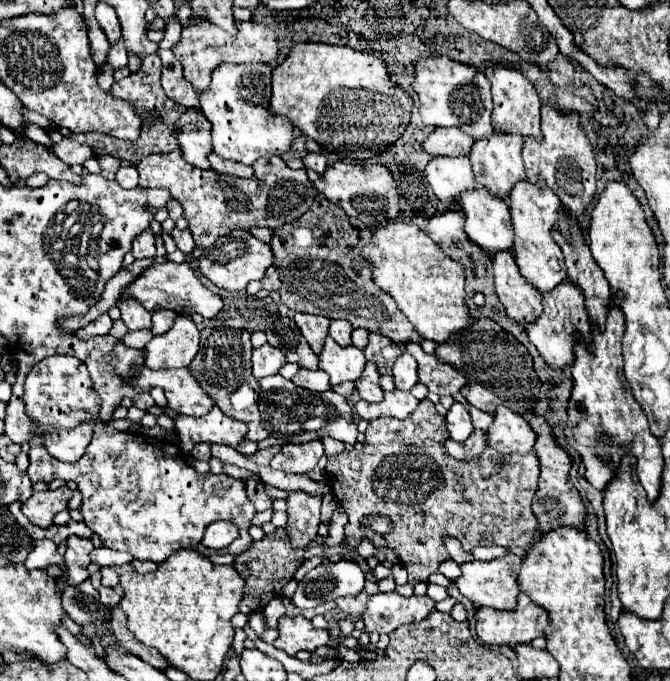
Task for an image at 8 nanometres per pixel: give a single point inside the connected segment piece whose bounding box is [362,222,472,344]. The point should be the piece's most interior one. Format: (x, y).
(429, 286)

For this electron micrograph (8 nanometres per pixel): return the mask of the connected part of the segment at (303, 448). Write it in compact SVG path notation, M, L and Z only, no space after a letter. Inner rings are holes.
M320 440L304 442L304 444L284 444L284 448L272 458L270 466L292 472L292 474L306 474L314 470L318 460L324 456L324 444Z

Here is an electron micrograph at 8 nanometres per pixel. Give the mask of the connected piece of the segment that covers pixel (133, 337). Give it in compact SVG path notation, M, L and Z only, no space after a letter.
M128 330L126 336L122 338L122 342L130 348L144 348L150 340L154 338L154 332L152 330Z

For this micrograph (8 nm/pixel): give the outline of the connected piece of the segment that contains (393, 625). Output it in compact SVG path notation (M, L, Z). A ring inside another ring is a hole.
M396 592L376 594L368 598L368 606L362 614L366 624L364 632L390 634L402 624L420 622L434 610L434 600L430 596L410 596L402 598Z

